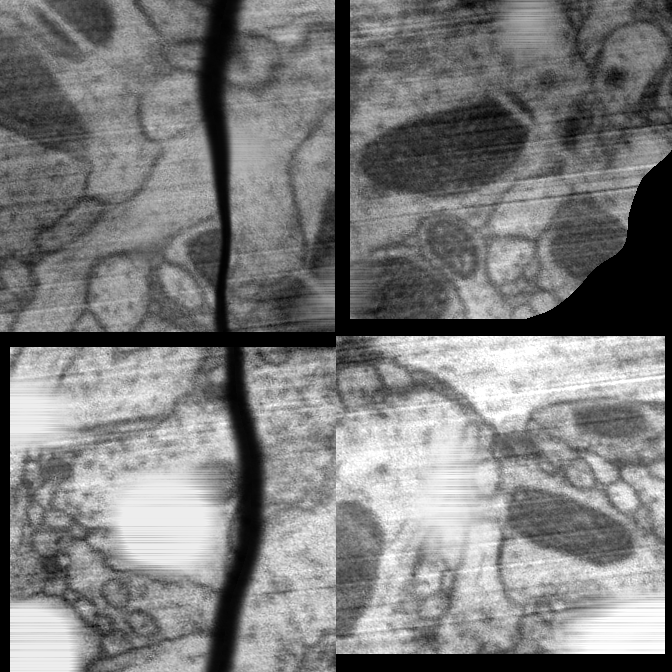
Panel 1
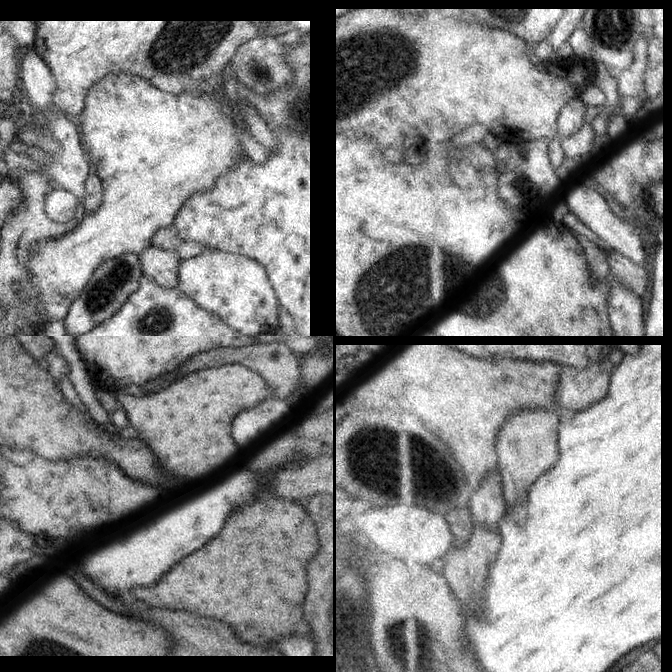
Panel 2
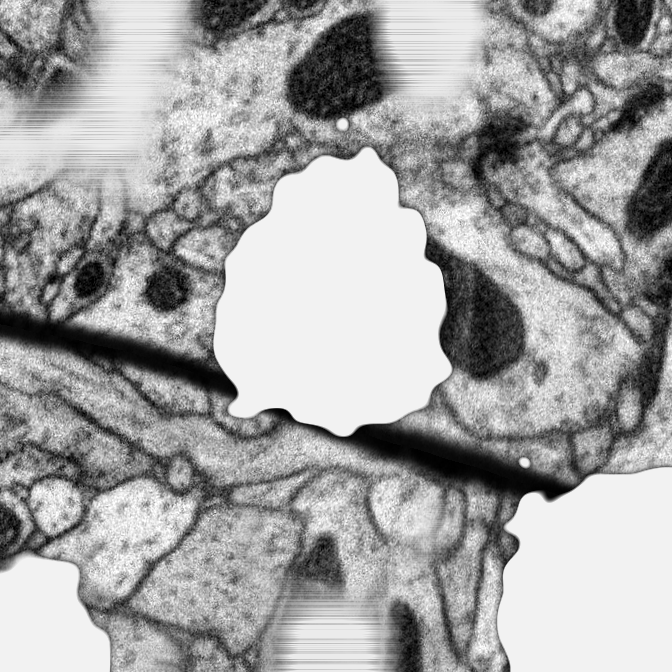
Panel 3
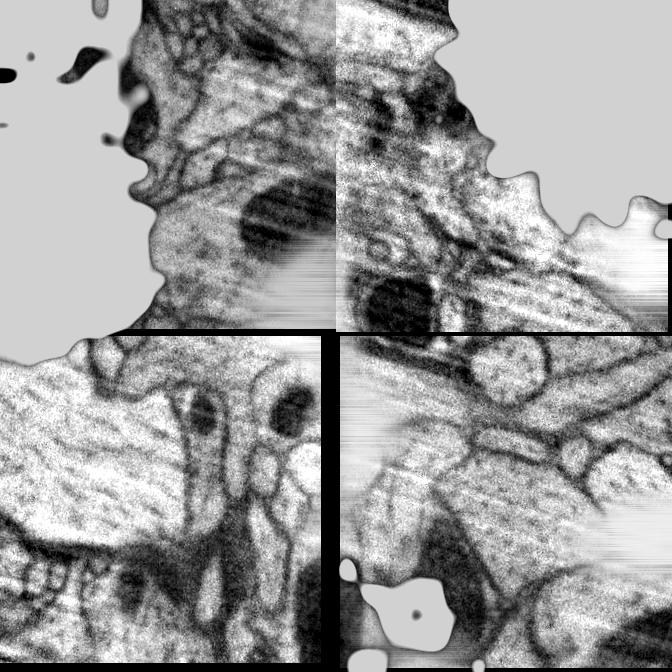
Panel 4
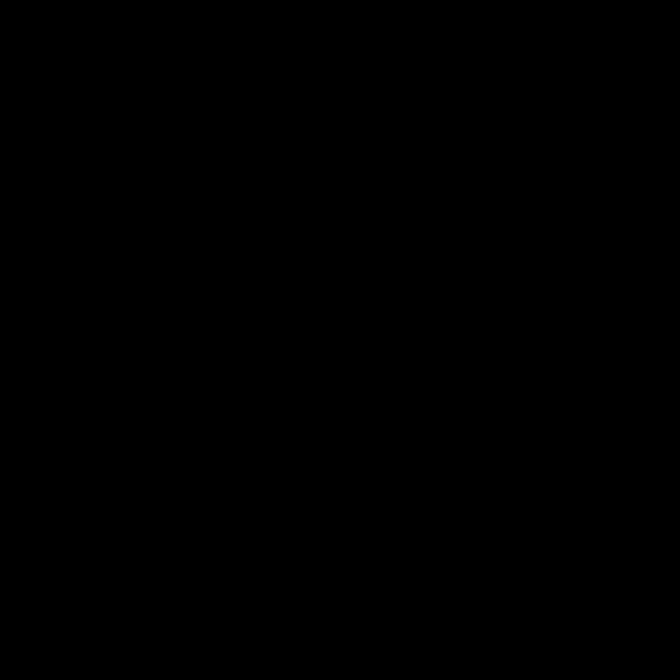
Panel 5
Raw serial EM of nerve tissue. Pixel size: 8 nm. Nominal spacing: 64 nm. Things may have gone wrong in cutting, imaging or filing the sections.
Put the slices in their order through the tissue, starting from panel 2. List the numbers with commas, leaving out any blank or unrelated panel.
2, 3, 1, 4

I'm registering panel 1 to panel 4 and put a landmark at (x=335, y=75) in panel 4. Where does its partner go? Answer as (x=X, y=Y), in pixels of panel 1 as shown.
(x=438, y=17)

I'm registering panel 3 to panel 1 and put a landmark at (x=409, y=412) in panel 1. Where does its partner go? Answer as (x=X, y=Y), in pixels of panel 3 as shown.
(x=618, y=390)

